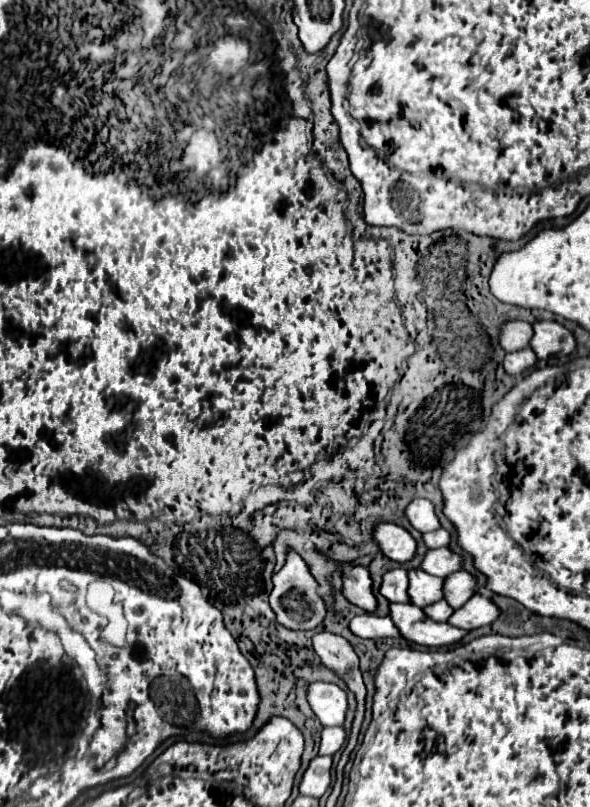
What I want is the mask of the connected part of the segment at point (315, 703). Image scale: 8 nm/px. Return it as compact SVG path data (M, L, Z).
M312 682L308 686L308 704L322 726L342 726L346 714L346 692L328 682Z

